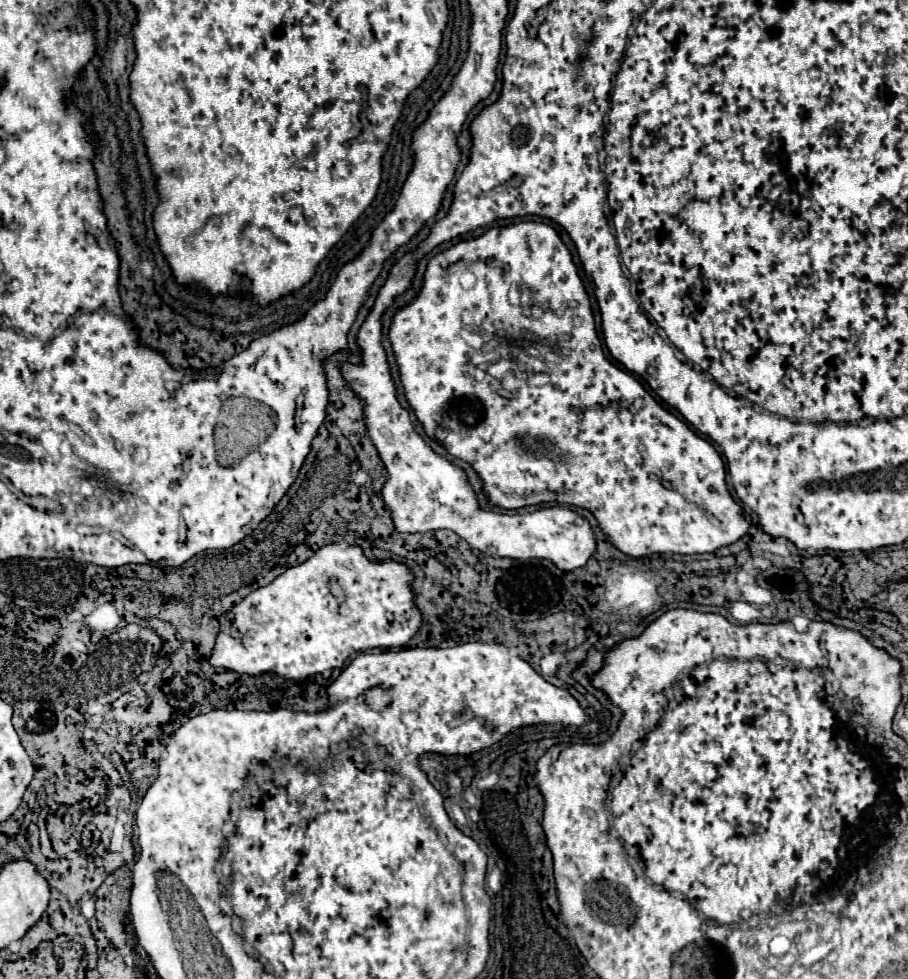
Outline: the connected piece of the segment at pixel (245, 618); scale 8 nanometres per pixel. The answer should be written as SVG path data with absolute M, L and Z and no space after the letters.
M352 544L322 546L314 552L312 558L294 568L288 568L268 586L254 590L218 618L220 632L208 662L214 668L226 668L238 674L258 676L264 672L274 672L284 678L298 680L340 668L348 656L358 652L372 648L402 648L414 638L422 624L422 614L416 608L412 580L412 570L402 562L394 562L392 558L370 560L360 546Z

